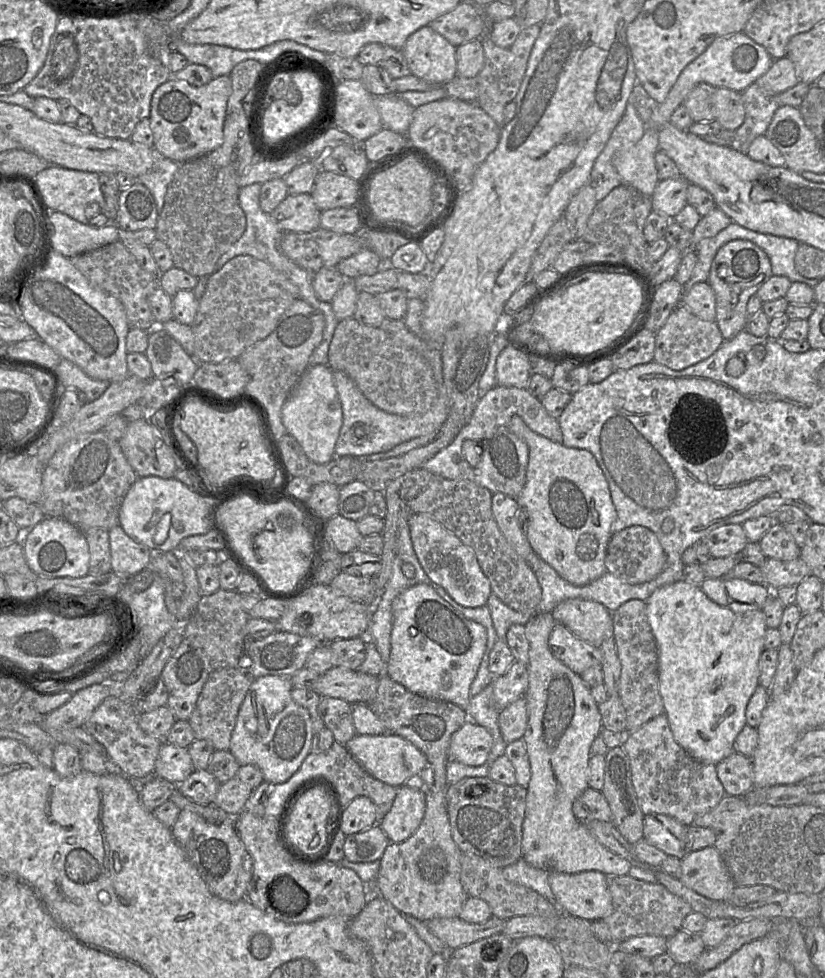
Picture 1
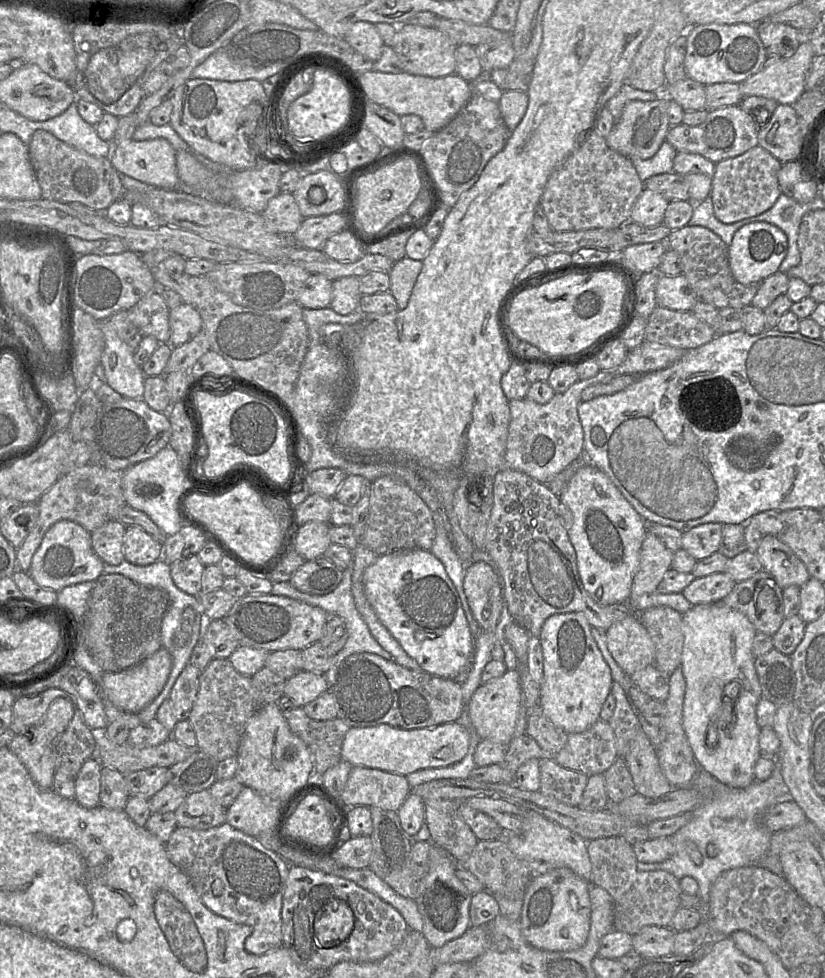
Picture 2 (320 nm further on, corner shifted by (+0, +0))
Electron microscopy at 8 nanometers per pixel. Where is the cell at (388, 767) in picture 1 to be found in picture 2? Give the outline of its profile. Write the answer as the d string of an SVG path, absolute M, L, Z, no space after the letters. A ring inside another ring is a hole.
M457 722L410 730L380 724L349 728L342 743L341 756L353 767L367 767L407 776L418 770L458 763L466 756L469 744L468 730Z

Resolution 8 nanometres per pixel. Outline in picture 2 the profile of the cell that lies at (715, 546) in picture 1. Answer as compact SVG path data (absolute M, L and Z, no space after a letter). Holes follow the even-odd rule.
M705 523L683 533L682 548L697 561L719 550L722 540L721 523Z

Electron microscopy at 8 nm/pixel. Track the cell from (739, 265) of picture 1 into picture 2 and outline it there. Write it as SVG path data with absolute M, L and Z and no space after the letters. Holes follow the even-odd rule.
M754 222L736 231L728 248L729 267L735 280L743 285L760 284L779 271L787 254L788 240L785 233L776 226L765 222Z

